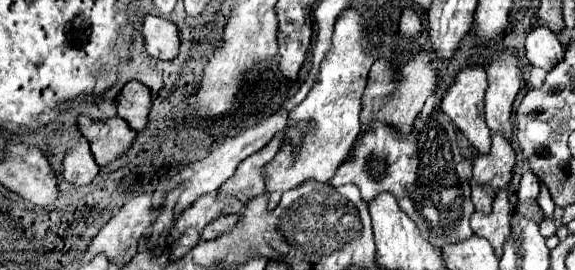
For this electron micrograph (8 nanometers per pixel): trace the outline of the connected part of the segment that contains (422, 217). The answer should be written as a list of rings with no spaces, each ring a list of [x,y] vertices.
[[[431,112],[427,118],[421,118],[421,116],[417,118],[415,130],[409,136],[401,136],[391,126],[385,126],[381,122],[371,122],[371,128],[353,146],[353,160],[343,164],[343,168],[339,168],[335,172],[335,176],[329,180],[329,184],[333,184],[333,186],[355,184],[361,190],[363,202],[367,202],[367,204],[383,192],[393,194],[399,208],[411,220],[415,220],[415,224],[421,230],[421,236],[429,244],[443,248],[447,244],[457,244],[459,240],[467,240],[473,236],[469,218],[475,212],[475,208],[471,202],[469,180],[471,180],[471,164],[459,152],[459,146],[455,140],[455,128],[453,128],[451,120],[445,114]]]

